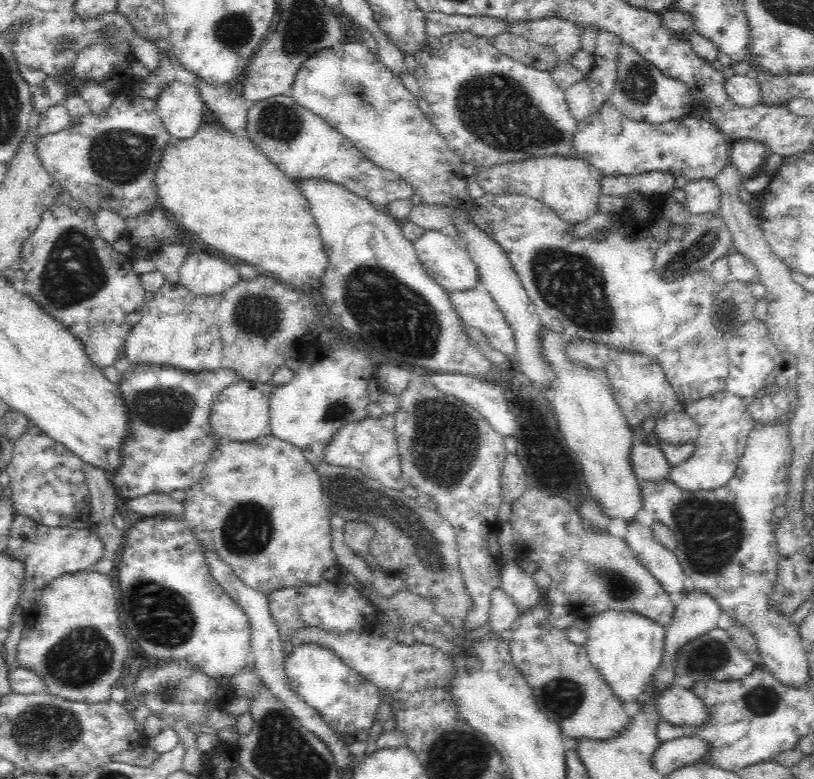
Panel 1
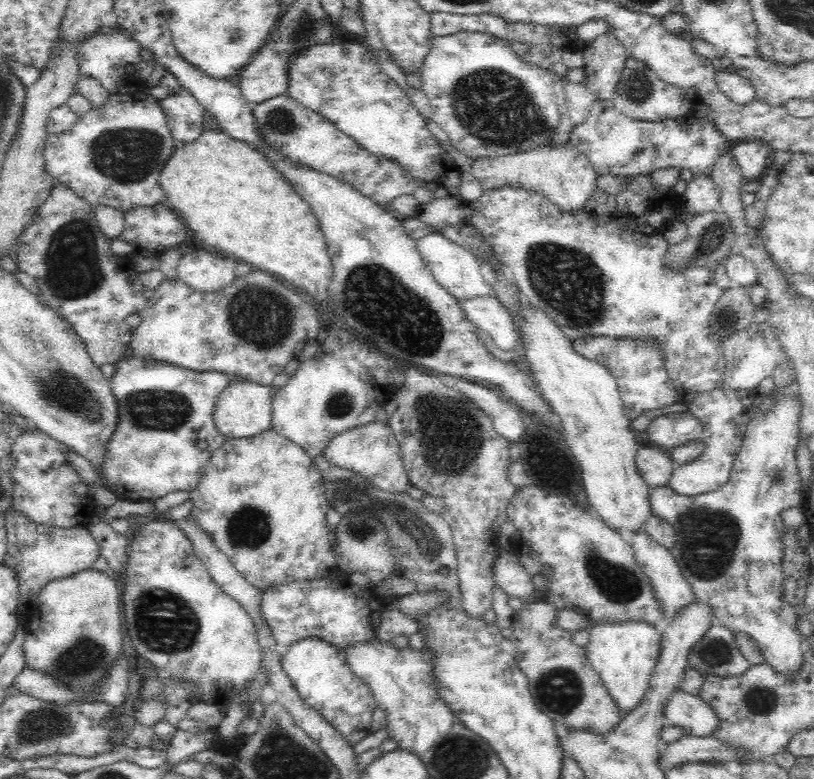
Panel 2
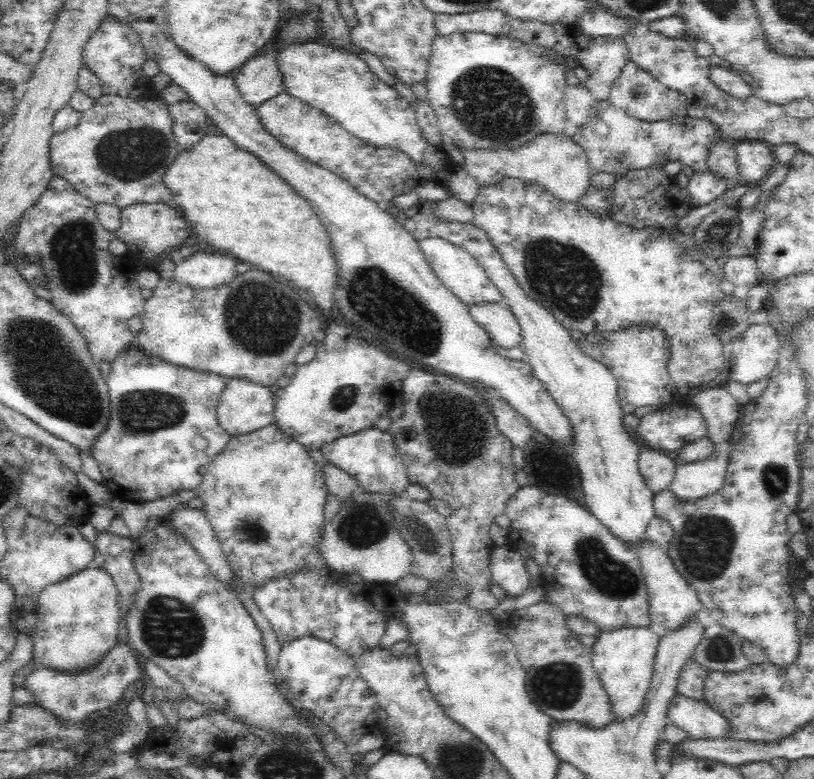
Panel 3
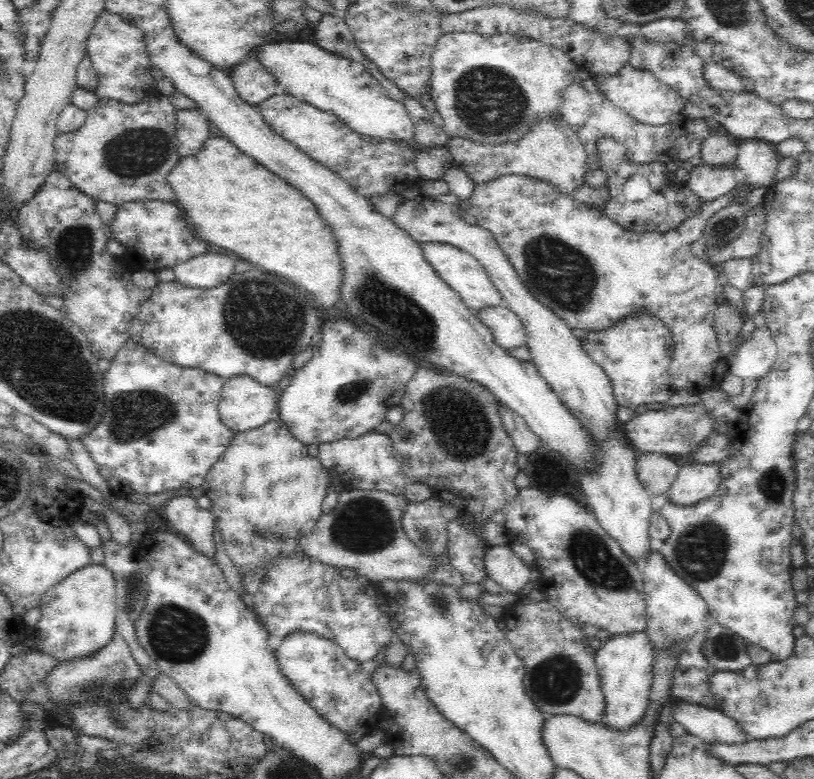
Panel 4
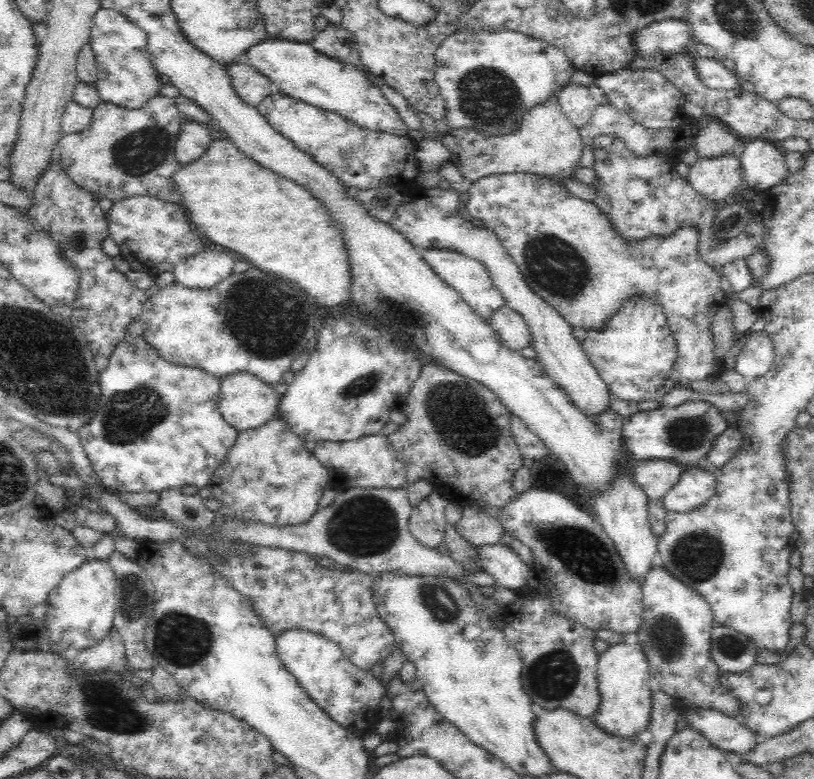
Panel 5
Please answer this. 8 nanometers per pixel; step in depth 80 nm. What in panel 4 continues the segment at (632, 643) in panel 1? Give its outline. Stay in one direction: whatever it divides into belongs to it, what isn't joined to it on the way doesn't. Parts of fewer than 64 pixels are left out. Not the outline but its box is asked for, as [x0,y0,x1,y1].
[594,631,656,730]

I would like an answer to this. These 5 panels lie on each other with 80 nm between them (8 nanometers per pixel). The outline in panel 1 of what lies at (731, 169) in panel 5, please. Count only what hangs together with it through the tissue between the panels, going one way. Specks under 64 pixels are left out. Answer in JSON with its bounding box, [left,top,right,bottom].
[685,180,722,215]

